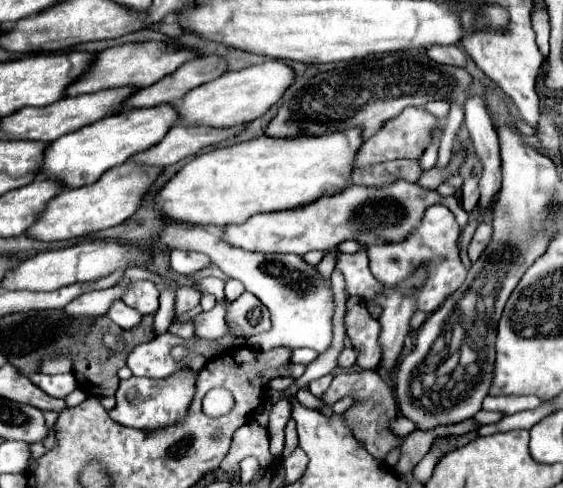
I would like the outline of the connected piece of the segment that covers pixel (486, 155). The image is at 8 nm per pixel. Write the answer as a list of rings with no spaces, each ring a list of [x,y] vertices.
[[[467,95],[463,105],[465,109],[464,124],[471,135],[473,147],[483,161],[483,177],[481,177],[481,211],[489,207],[489,201],[499,191],[501,185],[501,169],[499,169],[499,139],[491,127],[491,119],[483,99],[477,95]]]

